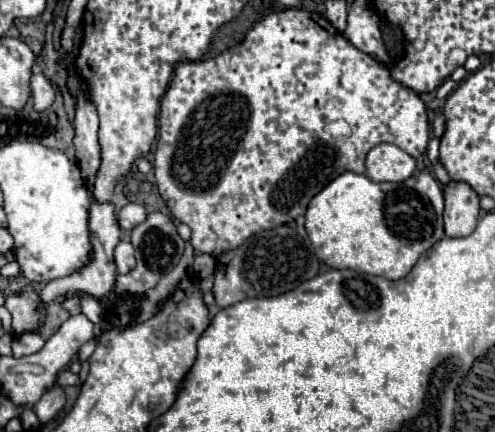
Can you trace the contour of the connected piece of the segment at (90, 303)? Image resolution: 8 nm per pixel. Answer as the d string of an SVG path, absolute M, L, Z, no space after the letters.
M89 295L87 297L81 297L81 313L85 313L93 323L99 323L105 317L103 309L99 307L99 301L95 301Z

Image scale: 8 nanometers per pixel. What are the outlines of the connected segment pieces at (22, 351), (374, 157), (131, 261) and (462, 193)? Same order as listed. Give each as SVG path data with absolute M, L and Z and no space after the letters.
M27 331L13 337L13 357L31 355L33 351L39 351L45 345L45 339L37 335L35 331Z
M381 143L369 151L365 175L375 183L383 183L383 181L399 183L409 179L415 167L417 161L405 151L401 151L397 145Z
M121 241L115 247L115 267L117 273L123 275L135 267L135 255L133 255L133 245L129 241Z
M449 183L445 187L445 235L467 237L473 233L479 217L479 197L467 183Z

